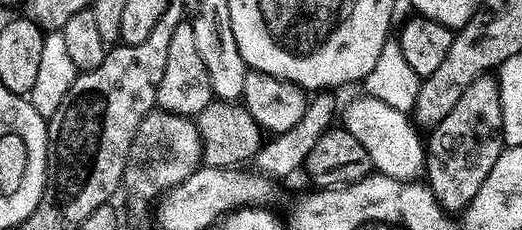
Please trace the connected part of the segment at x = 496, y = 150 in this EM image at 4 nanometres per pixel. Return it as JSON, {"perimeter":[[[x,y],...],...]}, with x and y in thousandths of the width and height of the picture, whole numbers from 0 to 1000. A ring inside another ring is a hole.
{"perimeter":[[[937,322],[912,348],[889,400],[870,478],[822,578],[824,600],[820,591],[816,626],[816,783],[839,887],[856,922],[883,926],[908,883],[962,665],[962,565],[964,461],[954,352]]]}

